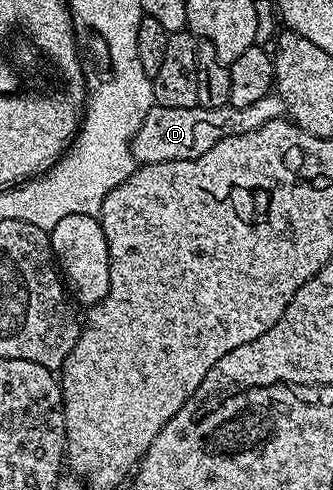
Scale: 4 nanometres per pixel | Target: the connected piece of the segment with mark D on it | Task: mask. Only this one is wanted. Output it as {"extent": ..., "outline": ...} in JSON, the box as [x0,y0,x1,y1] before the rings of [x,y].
{"extent":[130,93,283,164],"outline":[[[277,93],[260,97],[260,101],[243,107],[227,105],[216,109],[199,106],[172,109],[155,105],[148,113],[148,117],[144,117],[138,132],[134,134],[134,139],[130,143],[130,151],[139,164],[195,159],[208,153],[208,149],[212,149],[212,145],[216,145],[216,141],[220,141],[224,137],[247,135],[252,133],[252,129],[260,129],[260,125],[273,119],[283,118],[283,115],[283,101]]]}

